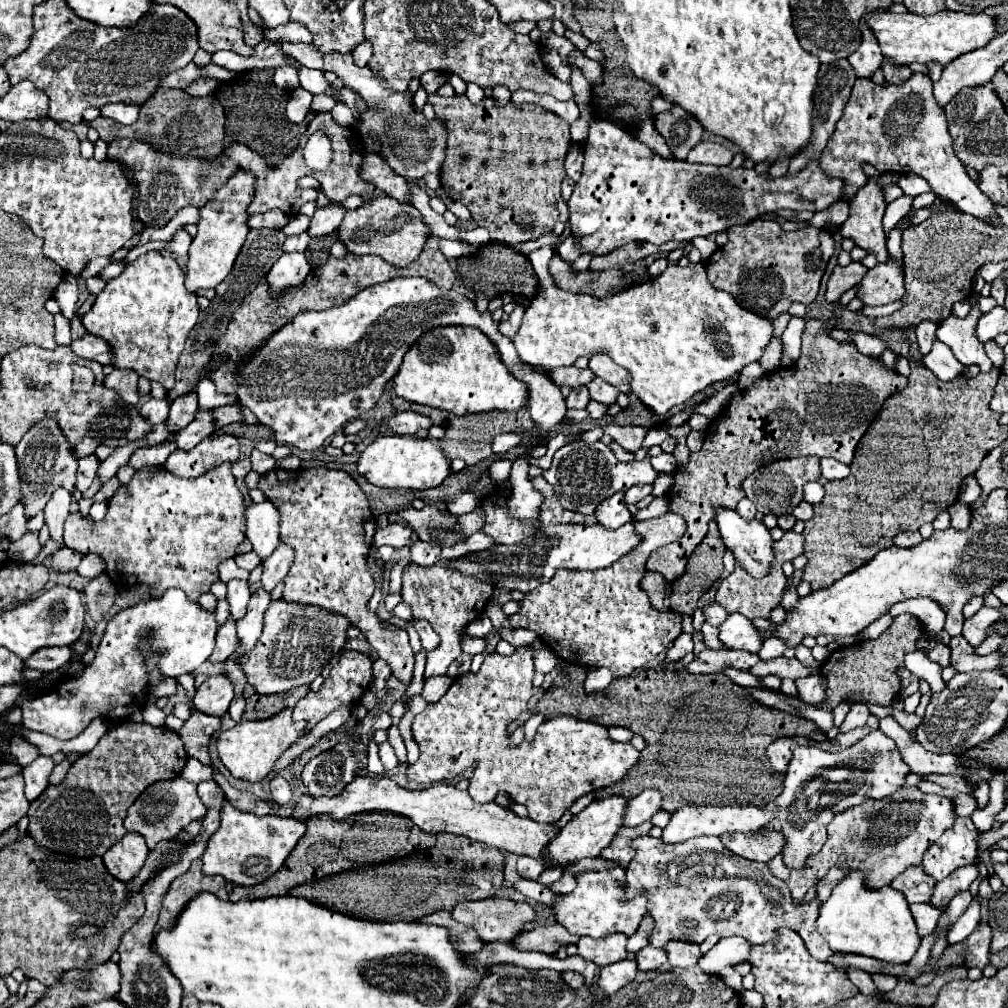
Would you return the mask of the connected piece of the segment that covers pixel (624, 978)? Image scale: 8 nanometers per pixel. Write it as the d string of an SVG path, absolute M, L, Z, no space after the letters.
M620 960L620 962L614 962L614 964L600 968L598 986L606 994L614 994L622 986L630 984L634 980L634 976L636 976L636 960Z

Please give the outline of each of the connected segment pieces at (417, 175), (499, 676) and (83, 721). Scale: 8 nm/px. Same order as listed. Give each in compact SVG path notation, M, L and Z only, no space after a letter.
M282 44L282 50L284 54L296 58L300 64L306 64L308 68L330 70L338 74L338 78L346 86L350 86L352 90L356 90L360 96L366 98L366 104L370 110L358 116L362 136L368 136L368 134L378 136L382 144L380 156L388 162L390 168L394 168L396 174L404 176L406 180L420 180L424 174L440 172L442 160L446 154L446 126L440 120L426 120L422 112L416 112L412 108L412 96L408 98L408 92L398 94L386 88L382 78L378 80L378 76L370 72L368 66L358 68L352 62L352 54L344 54L344 56L338 52L322 54L310 44Z
M518 648L518 650L514 650L512 656L500 656L500 654L496 654L496 652L486 654L486 656L484 656L484 664L482 664L482 668L480 668L478 674L470 674L470 672L468 672L468 674L456 678L454 684L452 684L450 690L442 696L440 702L428 704L428 706L414 718L412 734L414 734L414 740L416 740L418 746L420 746L420 758L418 758L418 762L416 762L414 766L408 768L408 780L430 786L430 784L436 784L436 782L450 780L450 778L454 778L454 776L458 776L458 774L464 774L466 770L474 768L474 770L472 770L472 776L470 776L470 788L468 788L468 792L470 792L470 796L472 796L476 802L482 802L482 804L484 804L484 802L492 802L498 792L506 792L514 802L524 804L524 806L528 808L528 816L530 816L532 820L536 820L536 822L546 822L546 824L552 824L552 822L560 820L560 816L562 816L562 814L574 804L574 800L578 800L580 796L584 796L584 794L588 794L588 792L592 792L592 790L600 790L600 788L606 788L606 786L612 786L612 784L622 782L624 776L626 776L626 774L636 766L636 762L640 760L640 752L638 752L632 744L614 742L614 740L608 736L608 728L604 728L604 726L600 726L600 724L594 724L594 722L580 722L580 720L576 720L576 718L572 718L572 716L556 716L556 718L546 720L546 722L540 726L534 744L522 742L518 748L508 748L508 746L506 746L506 742L510 740L508 726L524 712L524 708L526 708L526 704L528 704L528 700L530 700L530 696L532 696L532 676L534 676L532 652L530 652L530 648Z
M170 588L158 600L142 600L136 606L118 612L106 626L96 656L80 676L68 676L54 686L52 692L26 698L18 706L22 710L22 726L44 732L60 740L72 740L94 718L124 720L132 712L144 708L148 698L148 662L142 654L142 638L150 638L150 652L158 654L158 670L162 676L194 672L214 650L216 638L214 612L202 610L196 602L186 600L178 588Z

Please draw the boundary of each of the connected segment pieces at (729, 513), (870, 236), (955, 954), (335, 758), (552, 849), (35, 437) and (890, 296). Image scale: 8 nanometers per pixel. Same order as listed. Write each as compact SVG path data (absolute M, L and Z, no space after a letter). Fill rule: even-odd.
M718 508L716 510L716 522L720 528L720 536L724 546L734 554L734 560L752 576L752 578L764 578L770 572L770 562L774 560L774 540L768 532L768 528L758 520L744 520L738 516L736 510Z
M870 180L850 202L850 216L840 226L840 234L844 238L854 240L854 244L868 254L876 254L878 262L886 262L888 258L886 234L882 228L884 210L886 202L882 198L882 190L874 180Z
M978 924L978 928L964 942L952 944L950 948L944 950L942 958L938 960L938 970L942 972L950 964L956 966L960 962L968 968L984 970L984 966L988 964L988 956L990 956L990 926Z
M348 742L314 756L302 770L302 782L312 796L334 798L354 780L356 756Z
M608 796L608 798L602 798L602 800L590 802L548 844L548 848L544 852L544 860L550 866L564 868L564 866L570 866L570 864L574 864L574 862L578 862L582 858L596 858L596 856L600 856L602 848L606 848L610 844L610 840L614 838L616 830L622 826L624 808L626 808L626 798L622 798L622 796Z
M46 418L42 422L34 424L24 434L20 444L16 446L16 460L18 460L18 472L22 476L20 504L24 504L24 508L26 508L26 518L34 518L40 510L44 510L44 506L52 498L54 490L58 490L58 488L72 490L76 484L78 460L72 458L70 444L66 442L62 430L58 428L58 424L52 418Z
M892 260L886 264L876 264L866 272L858 288L858 298L862 298L866 306L880 306L900 300L904 296L904 272Z

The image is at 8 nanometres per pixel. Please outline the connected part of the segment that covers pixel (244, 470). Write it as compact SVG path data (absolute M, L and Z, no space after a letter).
M240 458L238 462L232 464L232 474L234 474L238 480L242 480L250 470L252 470L252 468L250 468L250 460L248 460L248 458Z

